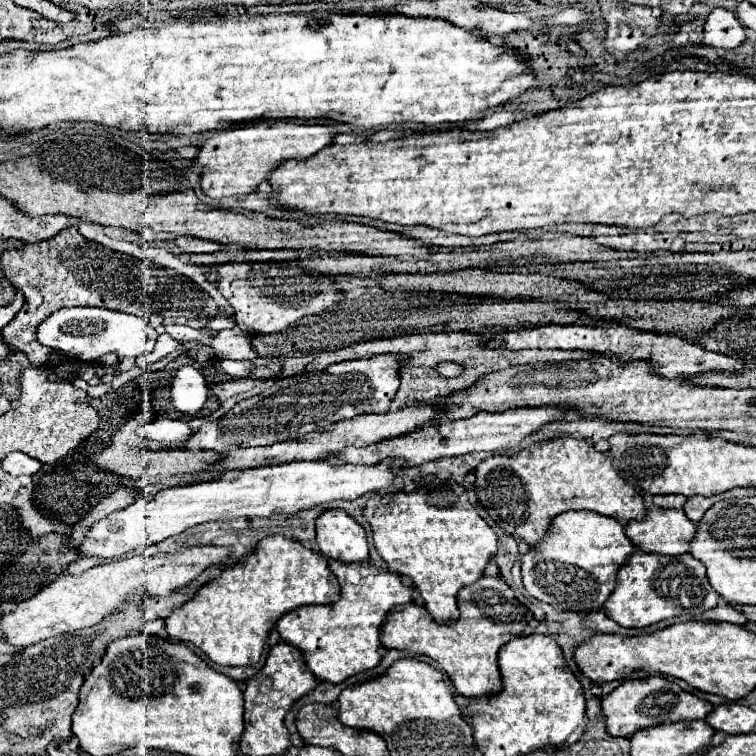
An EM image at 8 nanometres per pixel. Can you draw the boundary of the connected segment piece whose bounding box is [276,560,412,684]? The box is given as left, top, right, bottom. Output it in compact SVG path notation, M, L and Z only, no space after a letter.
M330 560L328 566L340 582L340 600L334 604L294 608L294 612L286 612L286 616L282 616L276 622L276 628L278 628L284 642L290 642L304 652L308 668L312 668L312 672L318 680L340 684L348 676L354 676L362 670L370 670L376 664L380 664L380 658L382 658L380 626L386 620L386 614L392 606L402 604L402 602L412 602L412 586L404 584L402 576L398 576L394 572L378 570L372 564L344 564L338 560Z

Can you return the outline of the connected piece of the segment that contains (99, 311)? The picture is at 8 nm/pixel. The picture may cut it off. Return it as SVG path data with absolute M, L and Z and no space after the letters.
M62 308L42 320L36 328L38 344L66 352L72 358L92 362L104 354L114 352L118 358L138 358L154 350L156 330L148 322L140 322L140 316L114 312L106 308Z

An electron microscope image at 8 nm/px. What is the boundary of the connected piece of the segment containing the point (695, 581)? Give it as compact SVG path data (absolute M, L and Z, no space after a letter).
M642 550L622 564L616 576L616 588L604 604L606 614L626 628L644 628L668 618L688 618L702 614L718 604L720 596L714 592L706 578L706 568L692 554L662 556L646 554Z

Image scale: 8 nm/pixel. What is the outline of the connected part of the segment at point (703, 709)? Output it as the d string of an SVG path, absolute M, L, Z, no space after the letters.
M648 676L644 680L626 680L610 694L602 698L602 716L606 722L606 732L610 736L632 736L634 732L646 726L670 724L680 720L702 720L710 714L714 706L690 692L684 692L676 682L670 682L664 676Z

